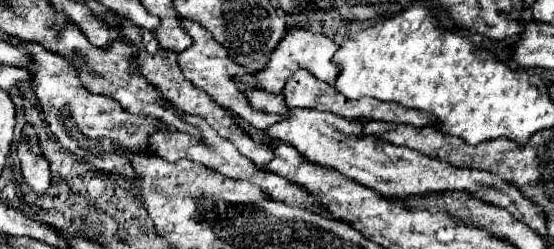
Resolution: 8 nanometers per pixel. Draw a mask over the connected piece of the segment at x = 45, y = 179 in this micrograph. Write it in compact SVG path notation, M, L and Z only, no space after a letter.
M25 137L19 141L19 149L17 149L17 157L21 159L21 171L25 177L25 183L35 191L35 193L45 193L51 185L51 175L49 175L49 163L35 155L33 151L29 151L29 145L25 141Z

